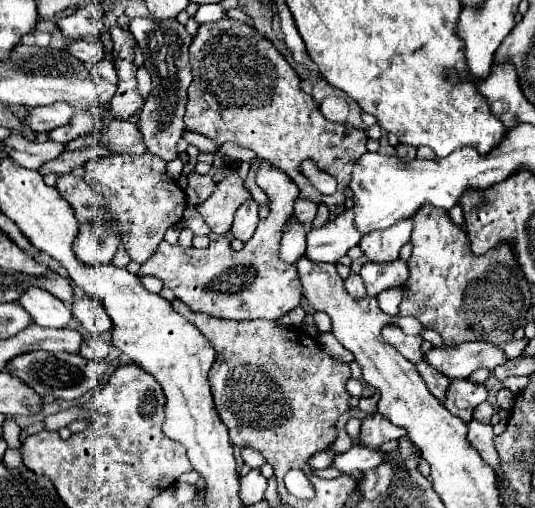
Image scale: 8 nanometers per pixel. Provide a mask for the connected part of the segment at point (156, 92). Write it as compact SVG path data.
M133 18L129 30L135 36L139 48L143 50L145 56L143 66L149 70L153 82L153 88L149 92L149 98L145 100L145 106L141 110L141 120L137 126L143 134L143 142L147 150L159 154L165 162L169 162L177 156L175 146L181 134L185 132L183 114L187 106L187 88L191 84L191 66L189 66L187 48L191 44L191 36L177 20L157 22L153 18Z

